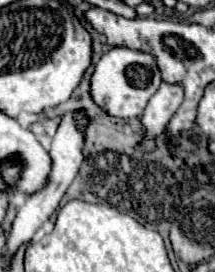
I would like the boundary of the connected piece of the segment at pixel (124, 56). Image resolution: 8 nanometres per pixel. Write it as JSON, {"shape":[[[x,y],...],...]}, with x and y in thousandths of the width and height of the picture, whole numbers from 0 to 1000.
{"shape":[[[526,176],[470,206],[423,279],[423,360],[433,375],[526,434],[656,434],[693,360],[749,316],[749,265],[712,206],[619,191],[591,176]]]}

